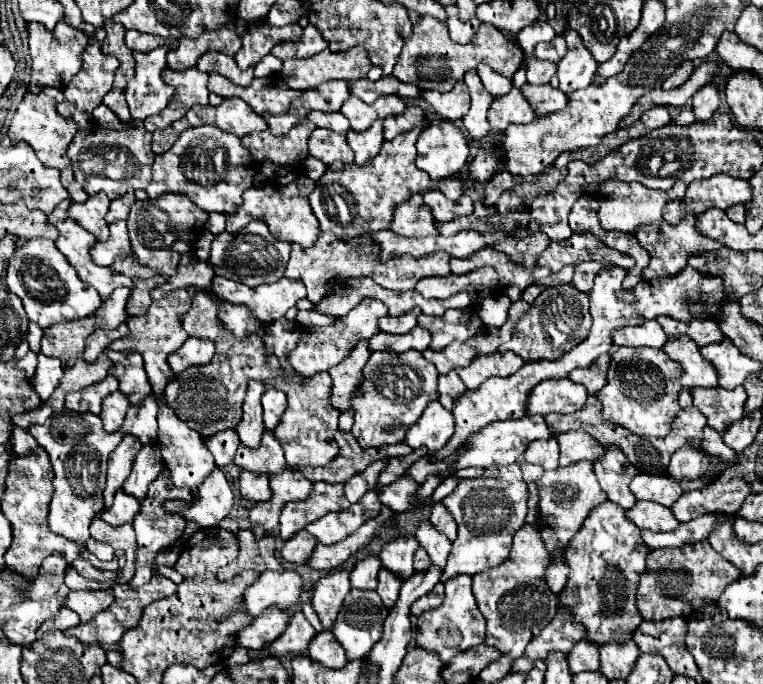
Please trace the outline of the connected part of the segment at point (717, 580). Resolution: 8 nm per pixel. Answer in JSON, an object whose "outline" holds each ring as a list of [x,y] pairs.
{"outline":[[[706,541],[686,543],[676,549],[656,549],[646,557],[646,573],[642,573],[636,589],[636,607],[644,621],[662,621],[674,615],[688,617],[696,609],[716,603],[722,591],[740,577],[740,569],[722,559]]]}

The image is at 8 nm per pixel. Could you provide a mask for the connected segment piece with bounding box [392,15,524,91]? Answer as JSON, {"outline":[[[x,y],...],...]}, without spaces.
{"outline":[[[420,15],[420,19],[412,27],[412,35],[406,39],[406,43],[402,47],[400,59],[398,59],[392,75],[402,83],[414,83],[422,91],[428,91],[428,89],[450,91],[454,87],[454,83],[458,79],[462,79],[466,71],[476,69],[478,63],[486,63],[502,77],[512,77],[522,67],[524,51],[520,49],[520,45],[516,41],[508,41],[504,37],[504,33],[500,29],[496,29],[494,25],[482,25],[480,29],[482,29],[482,33],[478,33],[472,39],[472,43],[458,45],[450,39],[448,27],[444,21],[438,21],[432,15]]]}

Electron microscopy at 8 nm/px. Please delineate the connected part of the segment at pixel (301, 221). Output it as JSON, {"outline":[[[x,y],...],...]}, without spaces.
{"outline":[[[302,171],[288,173],[284,177],[272,177],[272,179],[264,181],[262,187],[250,187],[242,195],[244,203],[240,205],[240,209],[236,213],[226,215],[226,231],[234,233],[238,229],[242,229],[250,219],[260,219],[268,225],[270,233],[276,239],[288,241],[288,243],[298,243],[302,247],[312,247],[320,233],[318,221],[314,219],[314,213],[310,211],[310,205],[308,205],[308,195],[312,189],[314,189],[314,181]]]}

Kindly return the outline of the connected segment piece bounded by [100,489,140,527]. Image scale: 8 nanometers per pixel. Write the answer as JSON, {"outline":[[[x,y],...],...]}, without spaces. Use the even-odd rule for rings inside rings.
{"outline":[[[118,489],[116,495],[114,495],[114,503],[108,509],[104,509],[100,513],[100,517],[106,523],[118,527],[122,523],[132,523],[134,521],[134,515],[138,513],[138,507],[140,507],[140,501],[138,499],[134,499],[132,495],[124,493],[122,489]]]}

